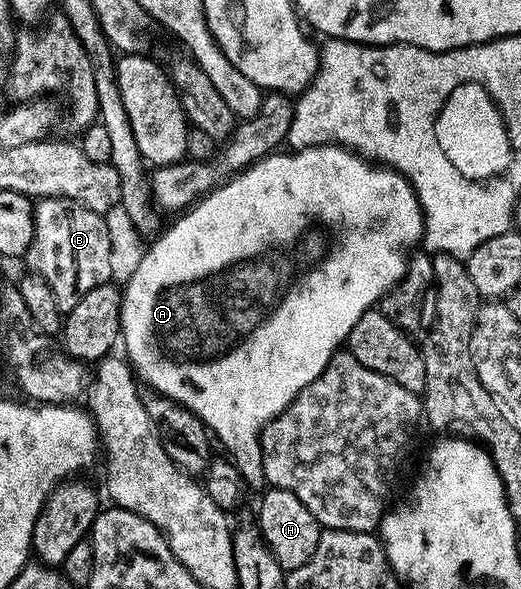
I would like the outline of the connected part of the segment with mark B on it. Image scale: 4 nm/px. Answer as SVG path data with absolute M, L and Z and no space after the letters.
M62 197L37 199L34 238L26 253L27 271L41 276L49 284L60 310L69 310L88 291L112 280L110 237L103 215Z

